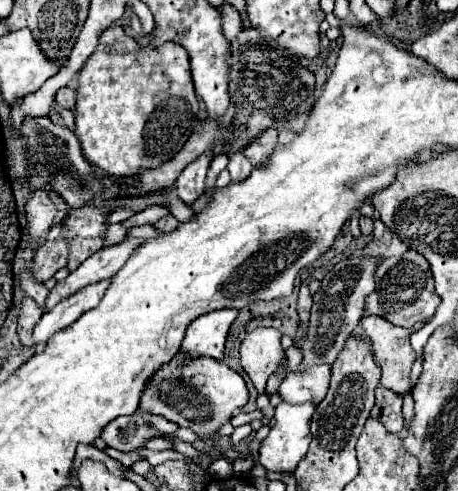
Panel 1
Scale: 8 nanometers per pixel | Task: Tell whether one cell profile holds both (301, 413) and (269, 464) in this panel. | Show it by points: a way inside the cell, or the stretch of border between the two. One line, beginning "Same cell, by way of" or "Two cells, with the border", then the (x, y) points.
Same cell, by way of (288, 455), (276, 458)

